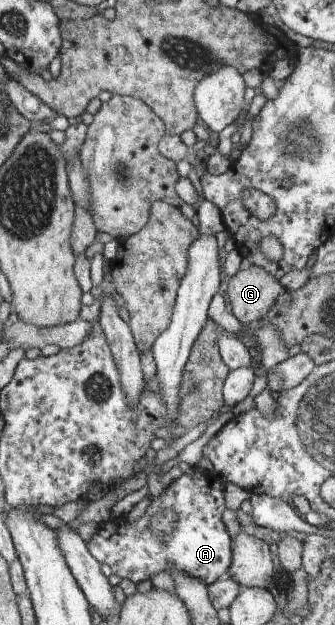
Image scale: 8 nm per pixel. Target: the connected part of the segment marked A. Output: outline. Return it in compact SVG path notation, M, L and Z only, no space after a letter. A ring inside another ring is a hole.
M194 467L192 473L182 475L168 485L159 497L152 498L138 521L111 517L107 522L99 523L87 547L101 564L106 563L112 569L113 574L122 579L130 579L135 584L152 579L160 571L169 573L171 564L210 585L226 576L233 558L233 553L230 553L233 541L222 523L222 511L224 493L217 472L206 473ZM168 509L172 509L178 519L174 523L174 531L162 541L150 531L149 523L154 515Z

